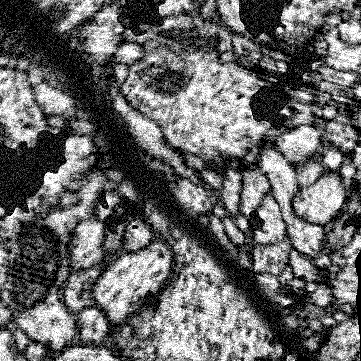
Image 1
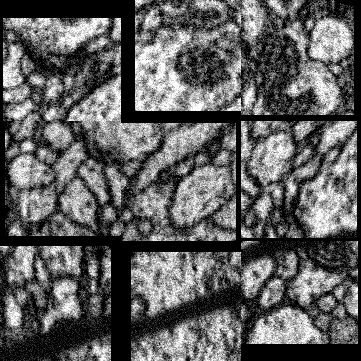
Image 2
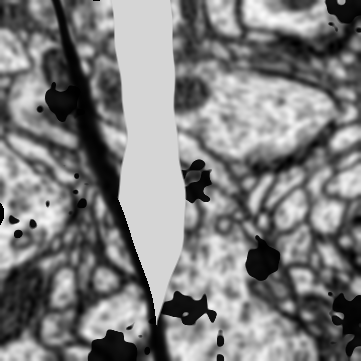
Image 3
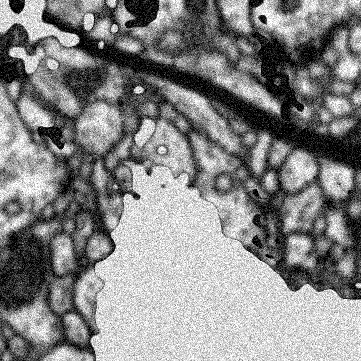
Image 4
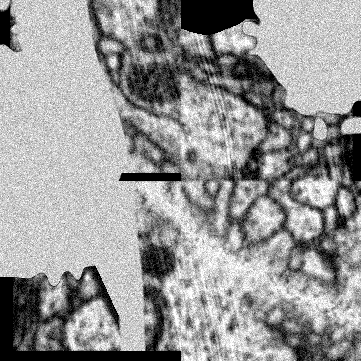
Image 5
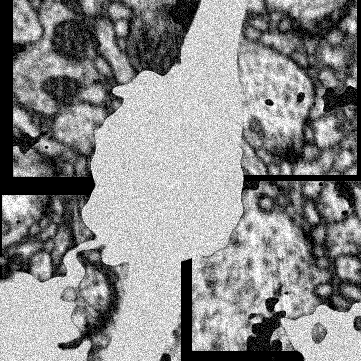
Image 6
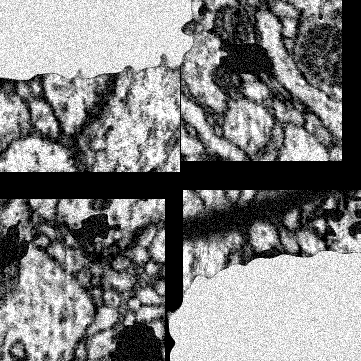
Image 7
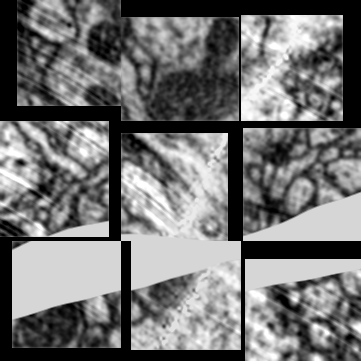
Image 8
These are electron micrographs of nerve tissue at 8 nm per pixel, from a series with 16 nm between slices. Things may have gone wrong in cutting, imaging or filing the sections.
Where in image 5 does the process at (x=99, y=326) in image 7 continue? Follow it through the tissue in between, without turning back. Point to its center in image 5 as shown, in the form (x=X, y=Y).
(x=279, y=138)

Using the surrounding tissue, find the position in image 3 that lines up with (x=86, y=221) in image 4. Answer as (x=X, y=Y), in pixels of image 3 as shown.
(x=89, y=252)

